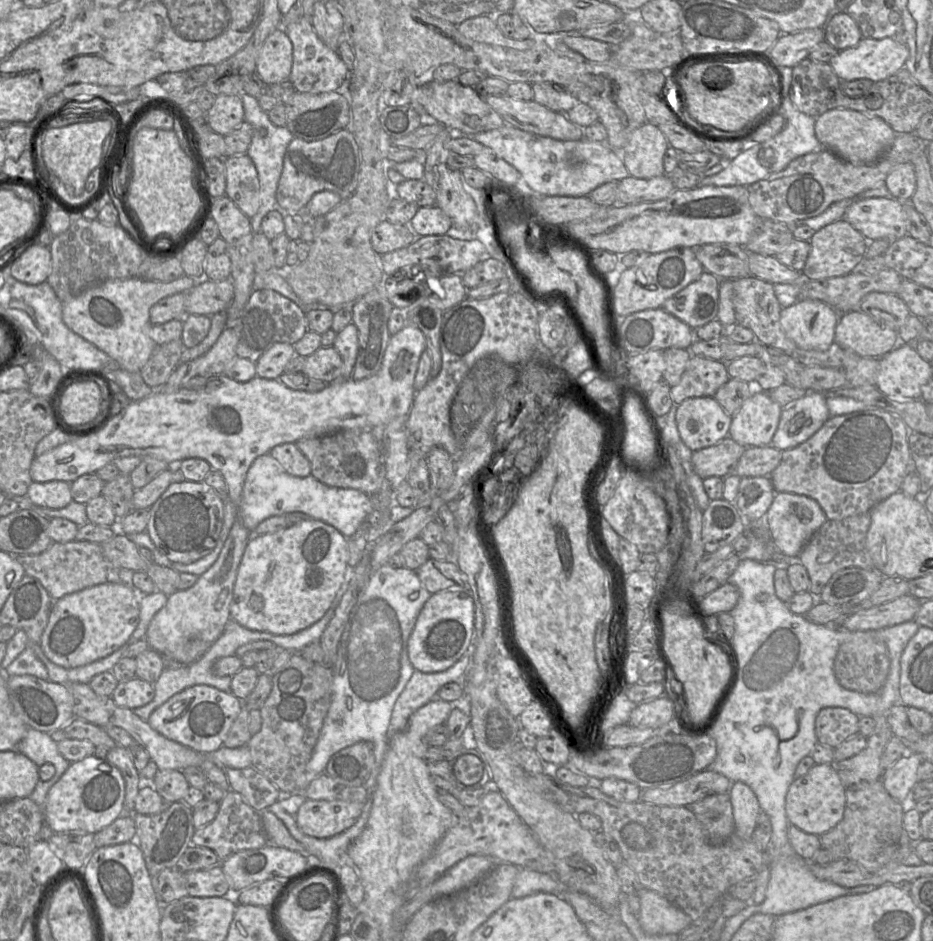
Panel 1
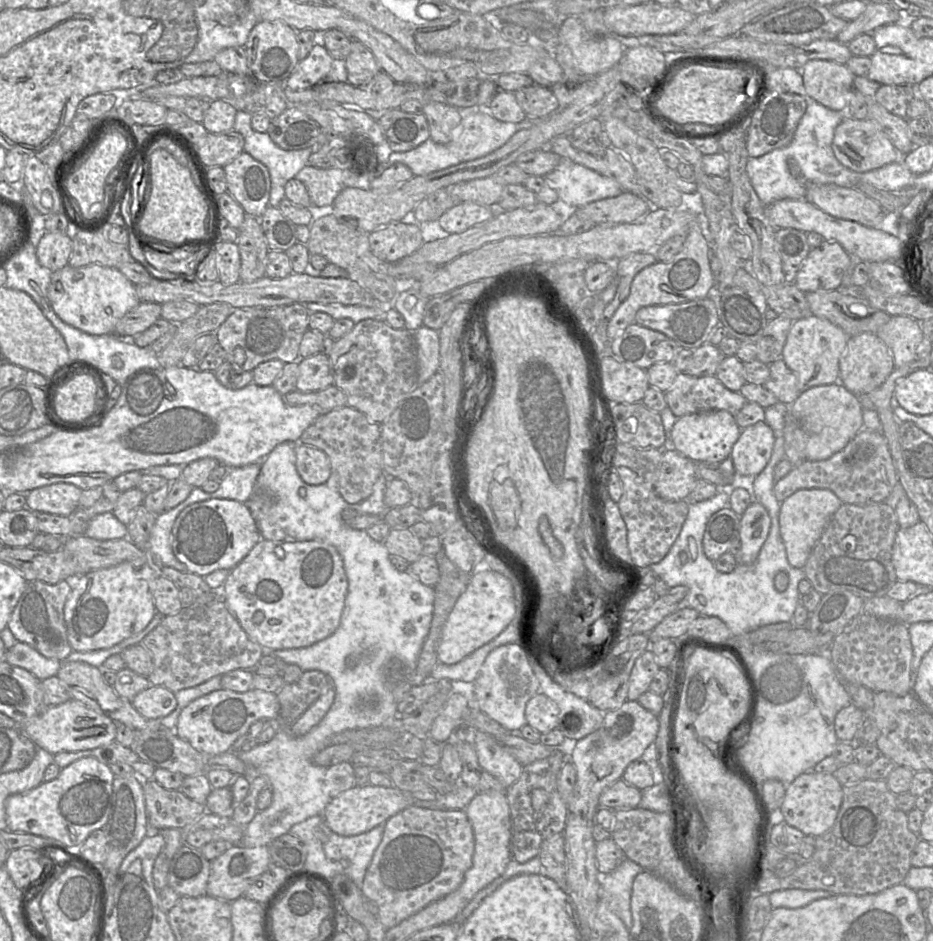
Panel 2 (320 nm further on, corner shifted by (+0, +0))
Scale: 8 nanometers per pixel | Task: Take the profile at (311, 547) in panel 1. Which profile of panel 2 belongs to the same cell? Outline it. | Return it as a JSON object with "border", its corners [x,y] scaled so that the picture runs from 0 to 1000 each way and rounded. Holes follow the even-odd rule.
{"border":[[[280,573],[267,587],[267,589],[249,606],[237,627],[237,635],[241,639],[245,648],[256,660],[258,666],[266,676],[283,690],[283,696],[297,691],[307,691],[314,689],[325,689],[333,687],[356,675],[362,667],[370,644],[370,638],[373,629],[373,616],[369,606],[368,595],[361,583],[345,575],[318,575],[305,574],[295,576]]]}

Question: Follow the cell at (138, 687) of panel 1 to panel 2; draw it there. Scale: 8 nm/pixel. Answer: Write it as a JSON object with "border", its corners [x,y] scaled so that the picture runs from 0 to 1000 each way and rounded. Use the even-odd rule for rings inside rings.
{"border":[[[161,728],[141,744],[143,751],[159,765],[173,765],[190,750],[188,736],[177,730]]]}

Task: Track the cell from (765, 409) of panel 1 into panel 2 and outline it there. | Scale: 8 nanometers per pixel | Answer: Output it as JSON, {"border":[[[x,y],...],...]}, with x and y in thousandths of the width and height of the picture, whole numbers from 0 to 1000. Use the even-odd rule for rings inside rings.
{"border":[[[820,446],[796,455],[782,482],[789,505],[812,505],[824,491],[829,475],[829,457]]]}

